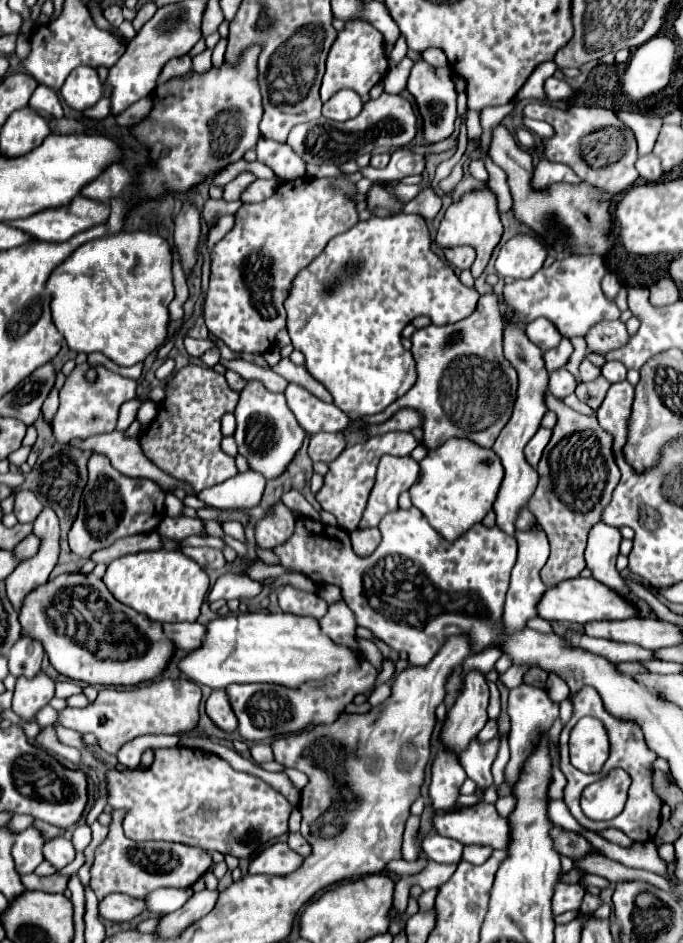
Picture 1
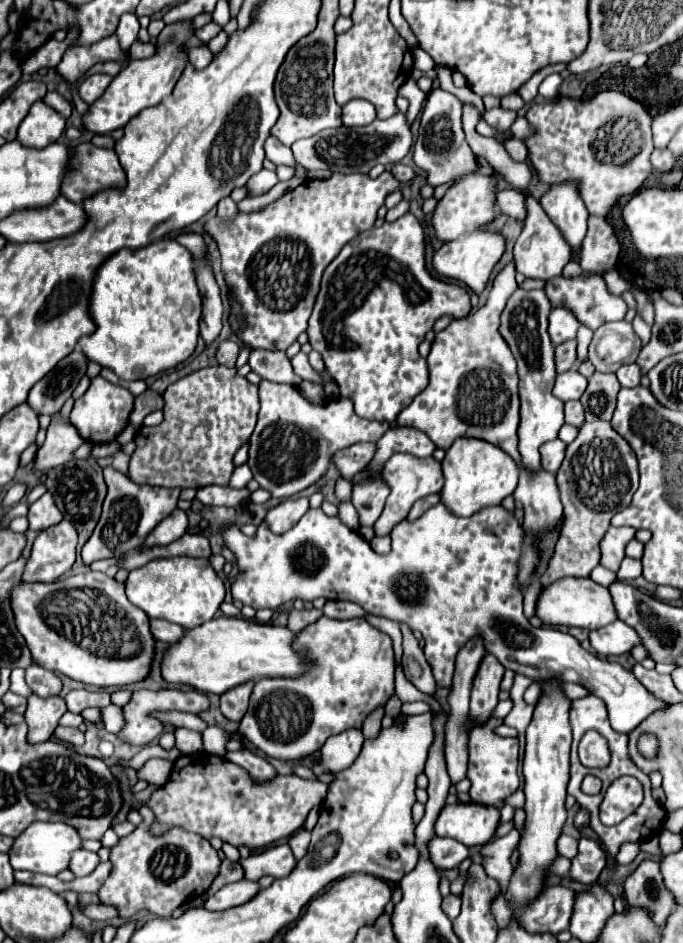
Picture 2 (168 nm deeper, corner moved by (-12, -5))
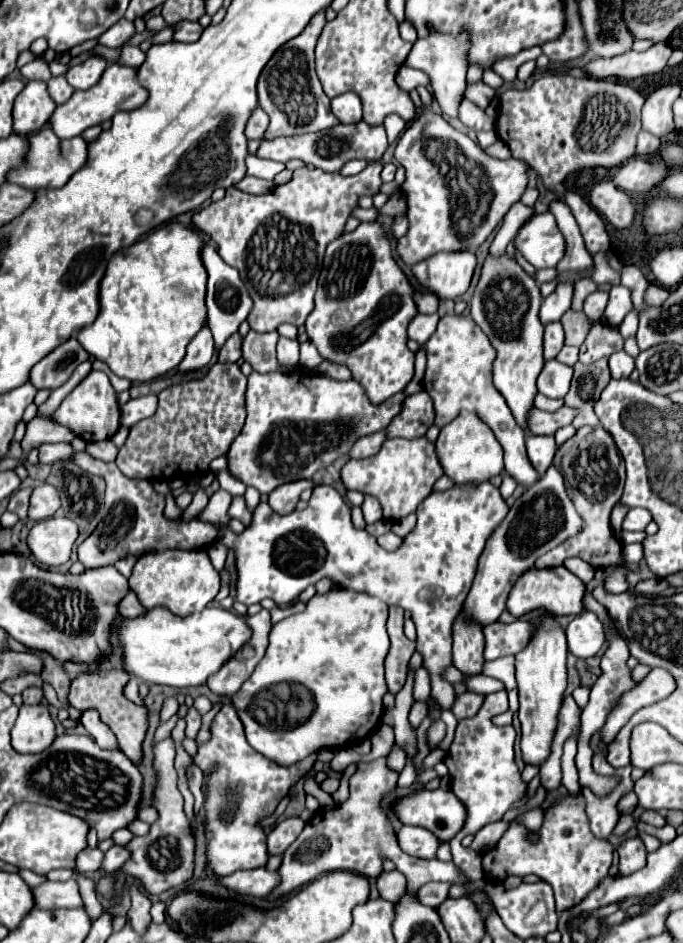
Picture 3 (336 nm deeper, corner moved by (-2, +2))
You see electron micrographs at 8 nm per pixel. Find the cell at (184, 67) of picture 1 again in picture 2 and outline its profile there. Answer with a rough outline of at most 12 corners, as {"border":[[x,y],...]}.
{"border":[[207,47],[189,49],[195,69],[205,69],[213,59]]}

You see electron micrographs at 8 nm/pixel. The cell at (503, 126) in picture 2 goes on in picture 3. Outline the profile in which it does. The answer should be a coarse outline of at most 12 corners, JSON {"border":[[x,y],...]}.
{"border":[[483,80],[467,82],[465,98],[487,108],[495,90]]}

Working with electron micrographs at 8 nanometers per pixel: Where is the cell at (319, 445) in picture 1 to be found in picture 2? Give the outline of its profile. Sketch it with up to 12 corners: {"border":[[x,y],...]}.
{"border":[[355,443],[333,455],[345,479],[363,471],[375,443]]}

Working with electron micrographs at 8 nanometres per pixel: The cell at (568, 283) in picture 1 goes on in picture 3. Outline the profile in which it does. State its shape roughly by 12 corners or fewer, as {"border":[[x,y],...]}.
{"border":[[597,290],[587,296],[583,310],[601,320],[609,294]]}

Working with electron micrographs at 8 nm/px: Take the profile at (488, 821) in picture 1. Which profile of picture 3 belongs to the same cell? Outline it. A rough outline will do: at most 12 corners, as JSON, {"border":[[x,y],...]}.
{"border":[[415,790],[393,802],[409,826],[451,840],[465,806],[451,790]]}

